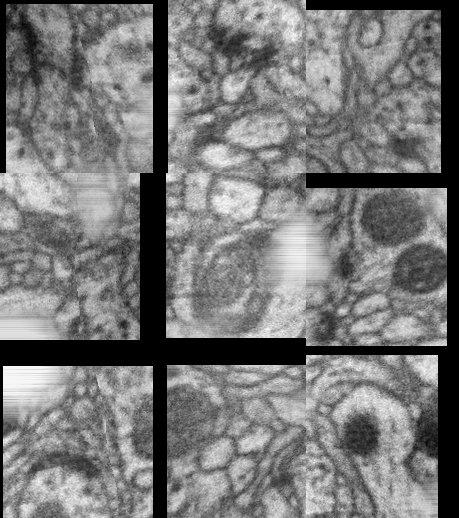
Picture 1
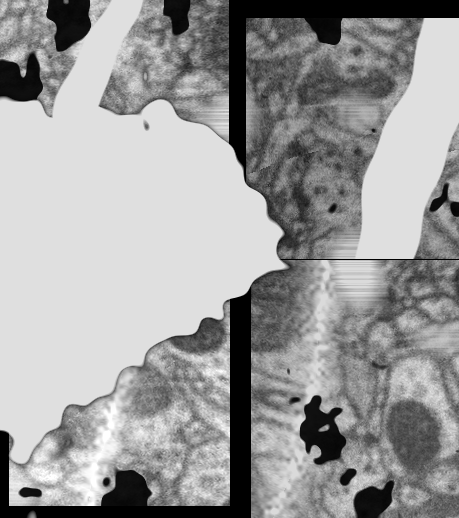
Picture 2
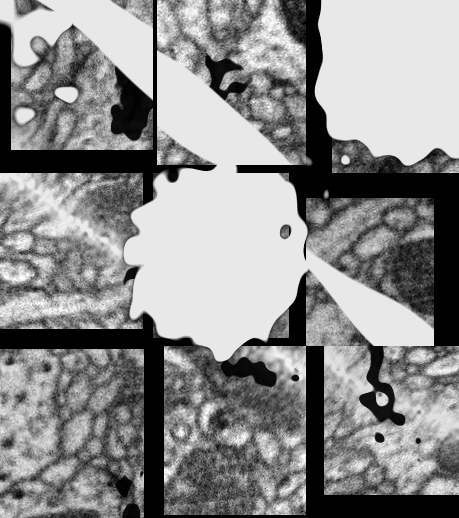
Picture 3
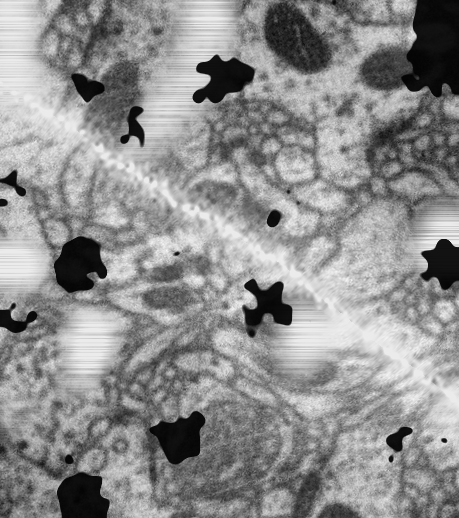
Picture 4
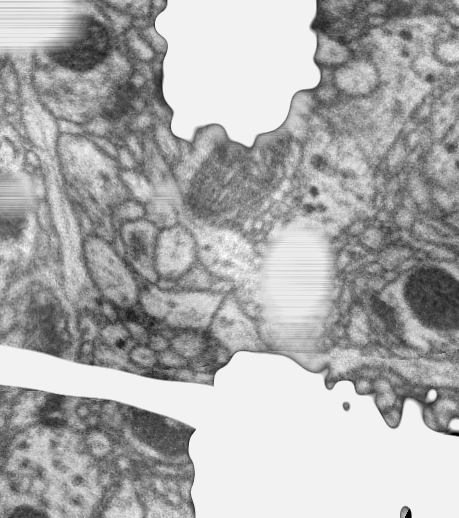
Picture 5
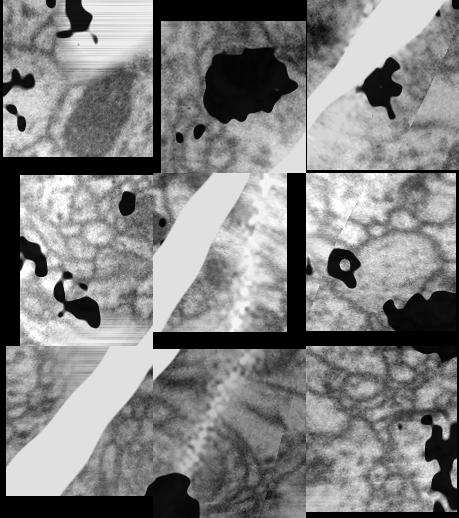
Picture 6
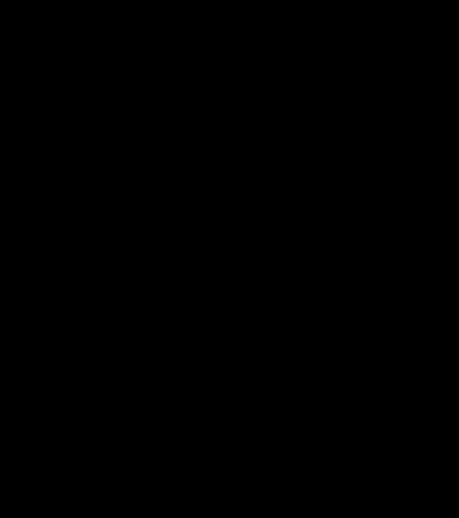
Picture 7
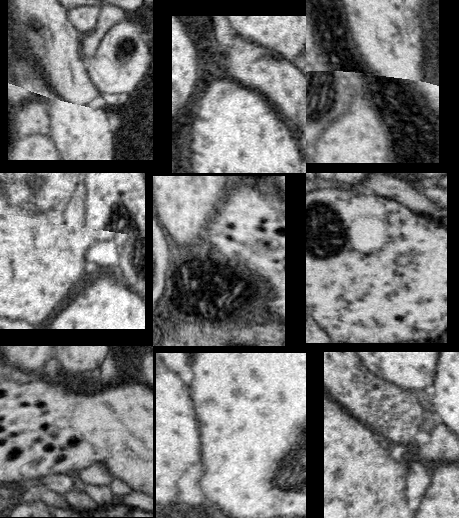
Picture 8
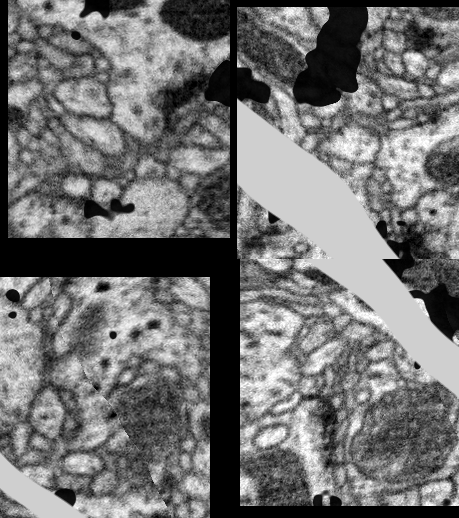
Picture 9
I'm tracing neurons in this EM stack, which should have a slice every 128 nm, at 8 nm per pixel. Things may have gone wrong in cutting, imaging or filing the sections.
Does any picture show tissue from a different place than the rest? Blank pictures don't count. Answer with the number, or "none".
8

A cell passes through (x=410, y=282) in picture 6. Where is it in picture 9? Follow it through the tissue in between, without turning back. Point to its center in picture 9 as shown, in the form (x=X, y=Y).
(x=129, y=230)

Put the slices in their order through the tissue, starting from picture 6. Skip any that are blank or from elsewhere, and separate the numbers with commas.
6, 4, 9, 3, 1, 5, 2

